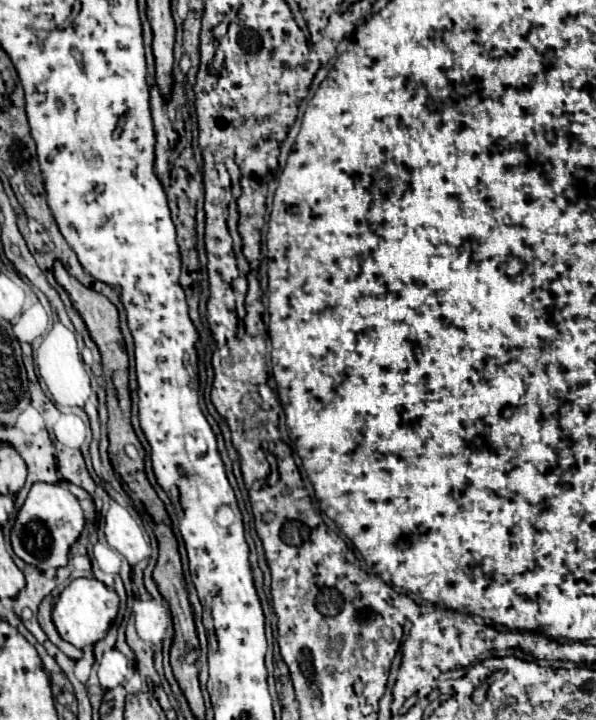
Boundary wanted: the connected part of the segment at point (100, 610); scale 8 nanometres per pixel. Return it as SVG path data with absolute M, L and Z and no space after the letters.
M75 578L59 596L53 608L53 622L63 640L71 642L77 648L85 648L105 638L111 622L119 610L119 596L113 588L107 588L95 578Z

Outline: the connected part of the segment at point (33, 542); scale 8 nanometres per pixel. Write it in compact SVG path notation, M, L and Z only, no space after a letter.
M65 481L57 484L47 482L33 484L11 530L11 546L15 554L23 558L27 564L37 566L39 570L67 566L69 550L77 542L85 526L85 516L79 506L79 500L67 488L63 488L61 482Z

